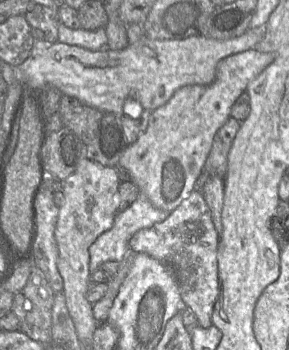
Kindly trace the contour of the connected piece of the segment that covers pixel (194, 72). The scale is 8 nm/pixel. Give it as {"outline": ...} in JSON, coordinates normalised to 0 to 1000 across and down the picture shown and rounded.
{"outline":[[[913,77],[858,83],[834,103],[789,114],[723,111],[675,100],[637,111],[536,114],[498,100],[467,123],[443,126],[422,143],[349,140],[315,146],[298,137],[211,120],[176,123],[121,114],[97,166],[55,194],[76,220],[69,246],[121,251],[128,260],[156,246],[190,246],[218,271],[246,274],[277,291],[336,309],[360,326],[388,323],[422,331],[439,283],[478,289],[495,314],[536,314],[574,297],[599,269],[644,243],[716,243],[740,231],[751,183],[775,166],[875,140],[913,106]]]}

